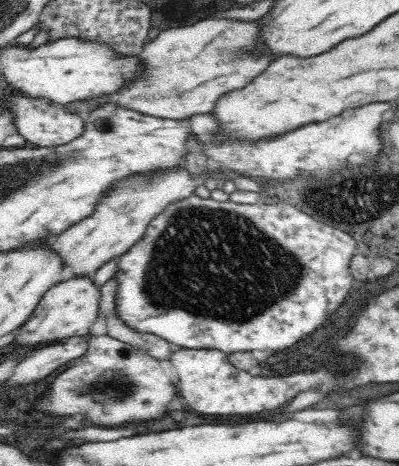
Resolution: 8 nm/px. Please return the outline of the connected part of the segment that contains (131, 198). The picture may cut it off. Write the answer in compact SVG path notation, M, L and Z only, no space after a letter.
M183 170L173 171L173 173L165 173L165 175L153 175L153 177L129 177L127 181L119 181L109 193L107 197L103 197L95 209L95 213L81 221L73 227L69 227L65 233L61 233L59 237L54 239L50 246L50 251L54 251L61 260L62 266L73 271L73 277L91 277L94 272L99 271L103 265L107 265L109 261L118 258L123 253L127 253L135 243L142 237L145 237L149 222L159 212L162 212L170 203L188 198L192 195L194 189L205 179L209 177L213 171L203 173L201 177L191 177Z

